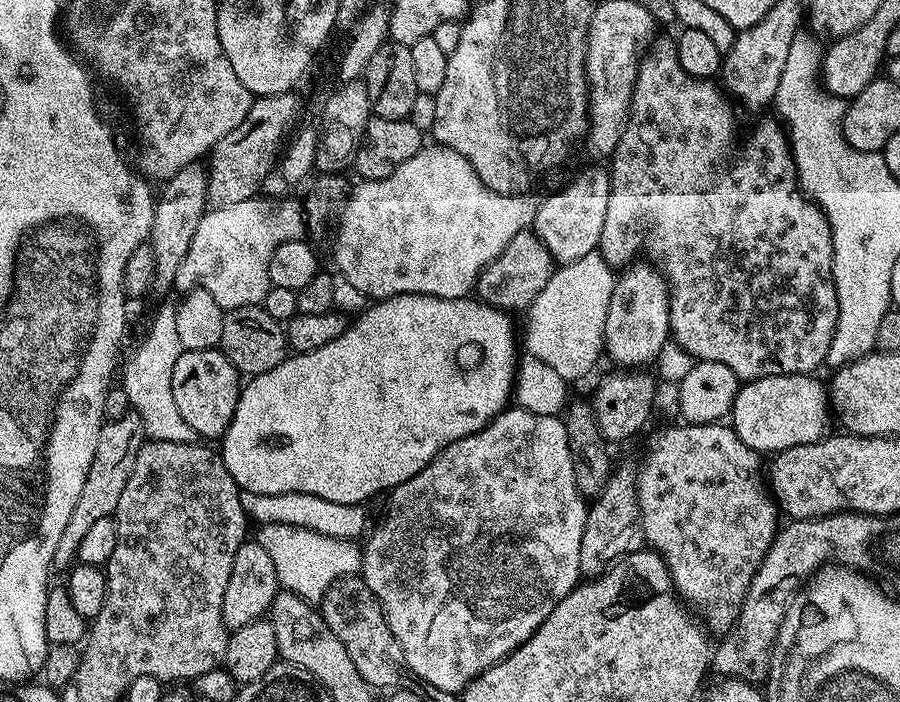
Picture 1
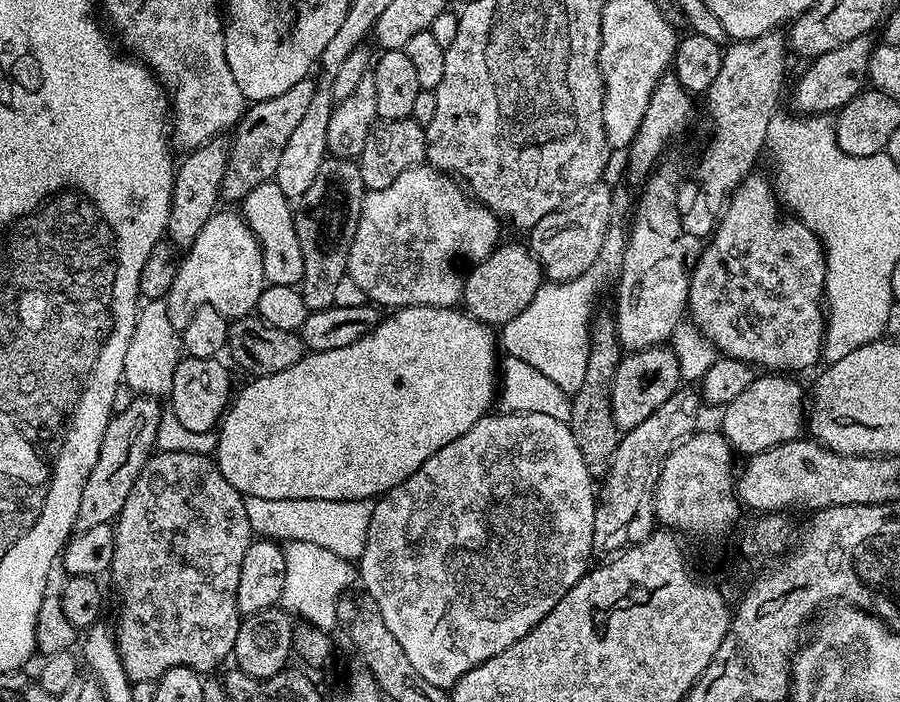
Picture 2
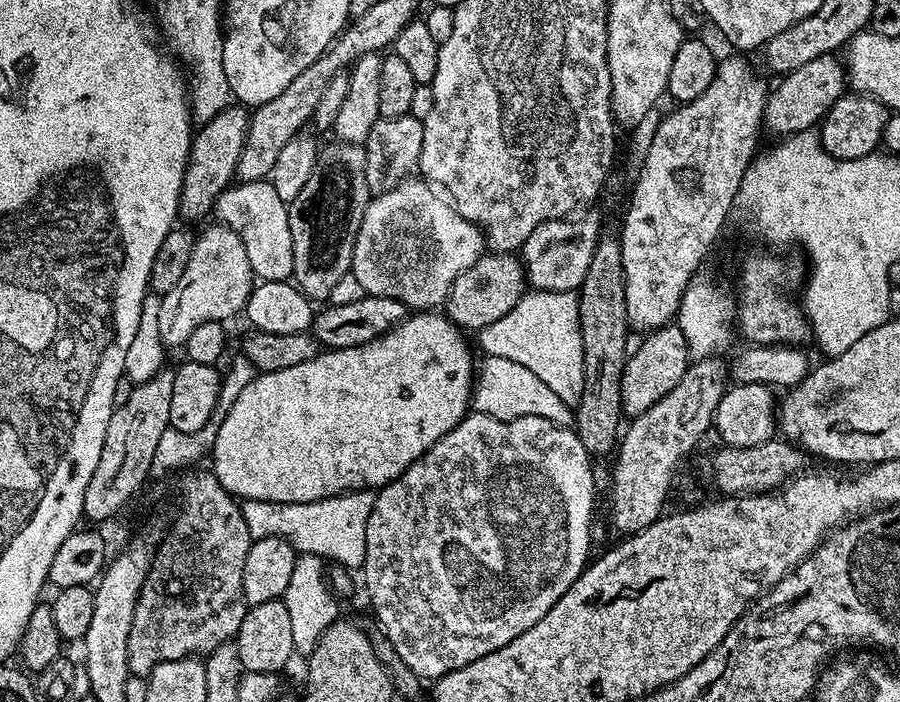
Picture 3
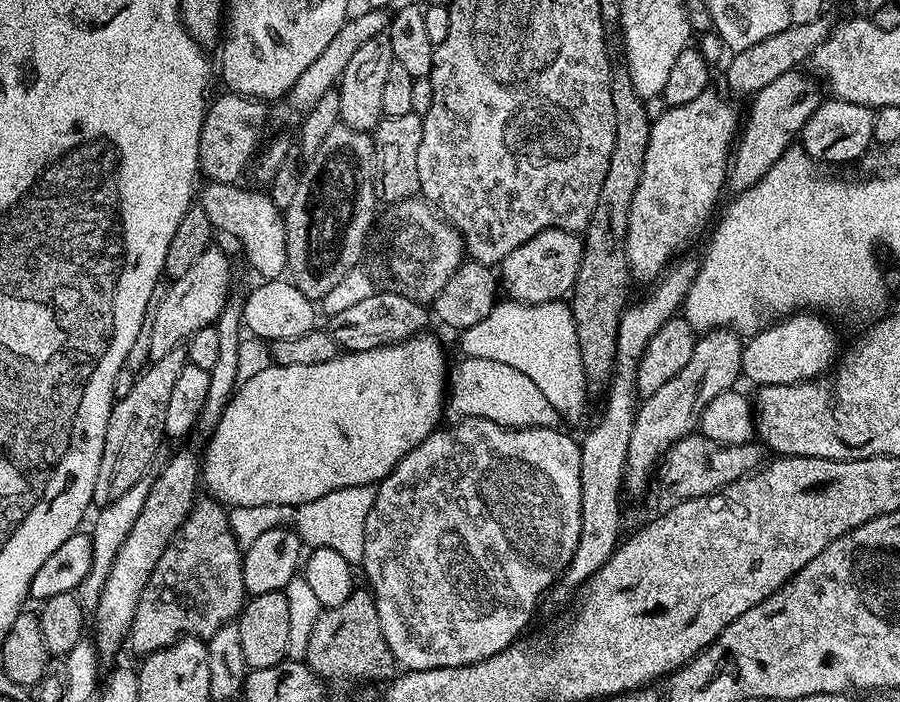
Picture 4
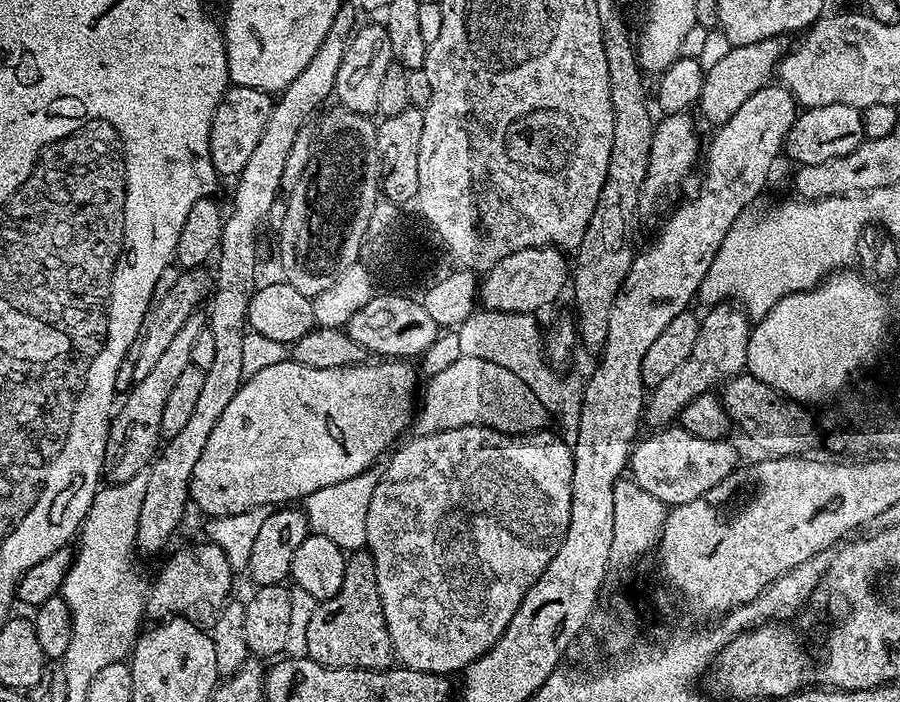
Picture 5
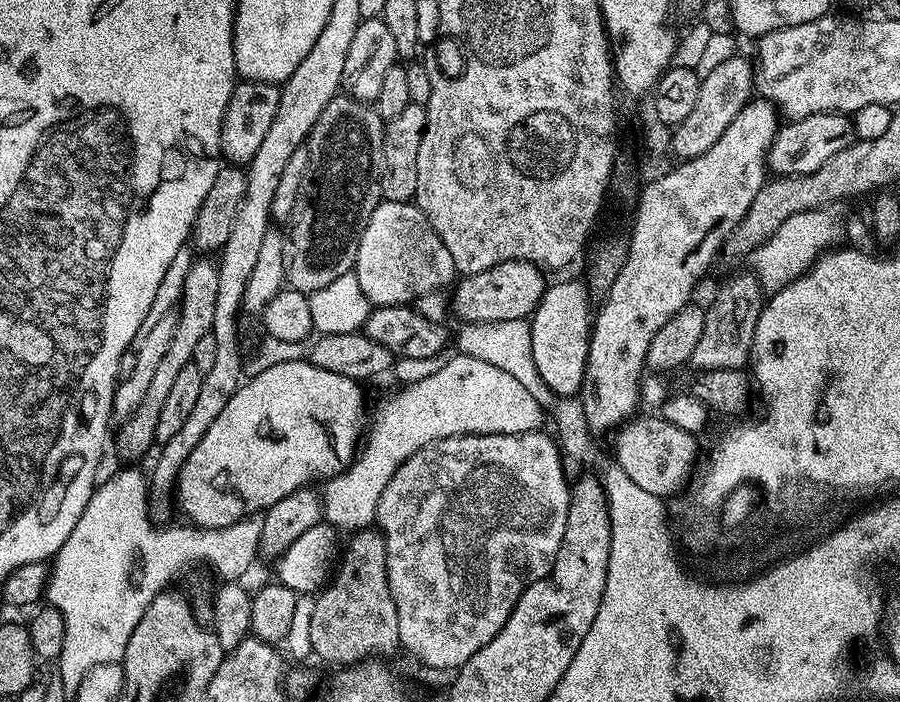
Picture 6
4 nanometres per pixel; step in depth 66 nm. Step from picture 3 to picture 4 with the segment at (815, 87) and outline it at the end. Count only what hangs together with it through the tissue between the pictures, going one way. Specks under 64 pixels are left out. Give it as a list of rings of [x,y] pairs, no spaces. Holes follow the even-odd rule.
[[[788,71],[785,76],[774,78],[774,82],[770,82],[770,86],[766,86],[761,92],[755,93],[751,97],[752,109],[748,112],[748,121],[744,124],[744,133],[740,136],[740,145],[735,145],[736,157],[731,157],[730,167],[726,172],[727,183],[733,188],[733,193],[739,194],[745,192],[746,189],[754,186],[766,174],[766,170],[770,170],[770,166],[774,166],[774,162],[789,147],[788,135],[799,133],[804,127],[804,123],[810,118],[810,114],[816,108],[818,103],[817,97],[808,96],[808,88],[804,85],[804,80],[800,76],[795,76],[795,71]]]

